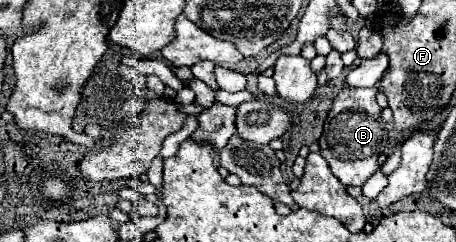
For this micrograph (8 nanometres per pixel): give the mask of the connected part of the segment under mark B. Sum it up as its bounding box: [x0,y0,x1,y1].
[318,88,390,186]

